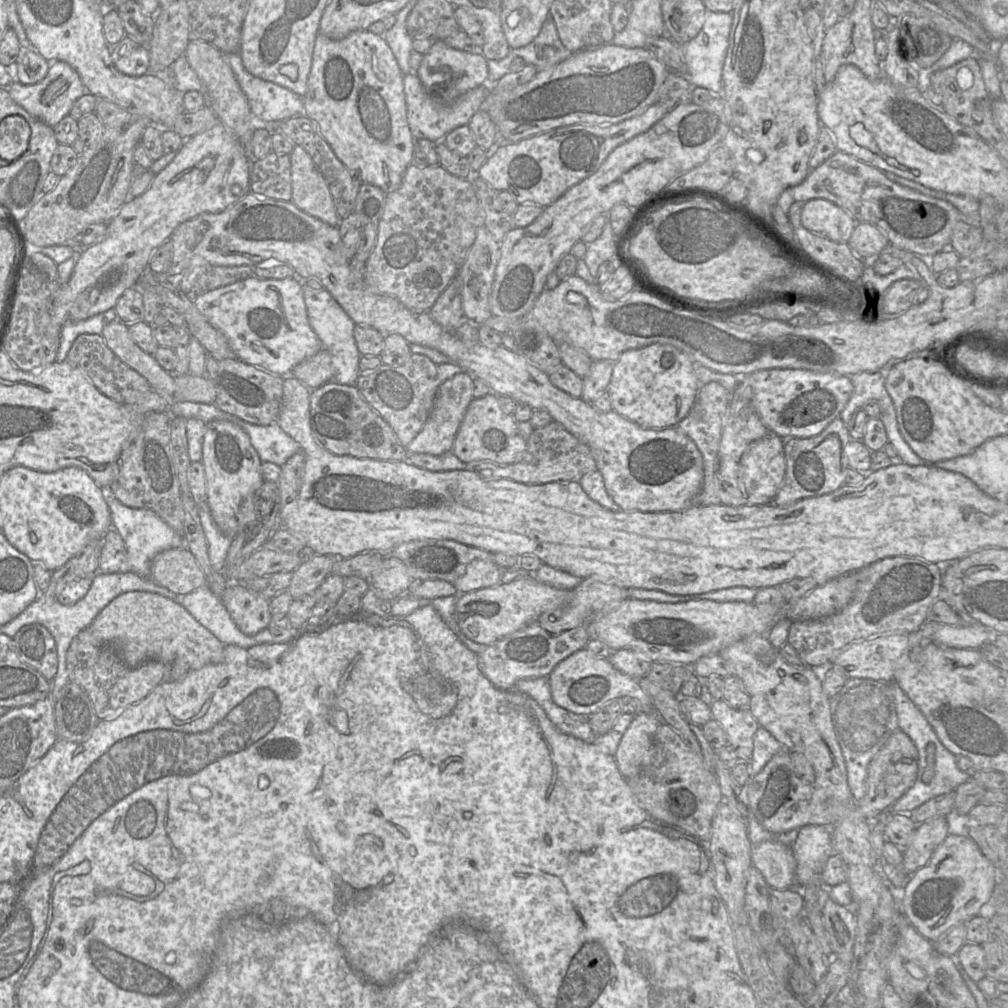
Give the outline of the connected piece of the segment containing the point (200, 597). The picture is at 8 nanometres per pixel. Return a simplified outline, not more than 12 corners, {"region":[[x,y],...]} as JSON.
{"region":[[208,585],[180,604],[224,645],[285,643],[291,628],[242,633]]}

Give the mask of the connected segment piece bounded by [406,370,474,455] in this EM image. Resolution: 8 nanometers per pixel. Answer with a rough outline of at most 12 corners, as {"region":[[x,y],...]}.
{"region":[[462,370],[441,384],[408,453],[452,451],[474,399]]}

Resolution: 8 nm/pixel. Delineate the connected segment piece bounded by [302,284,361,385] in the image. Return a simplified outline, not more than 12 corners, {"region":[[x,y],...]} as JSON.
{"region":[[302,287],[309,324],[332,358],[333,380],[354,385],[356,324],[325,288]]}

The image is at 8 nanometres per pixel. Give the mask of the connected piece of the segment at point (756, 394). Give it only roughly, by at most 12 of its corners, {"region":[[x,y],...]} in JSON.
{"region":[[768,369],[740,377],[783,440],[819,435],[850,376]]}

